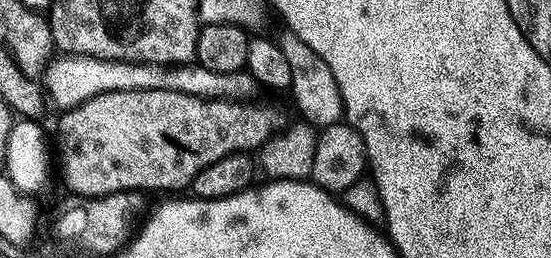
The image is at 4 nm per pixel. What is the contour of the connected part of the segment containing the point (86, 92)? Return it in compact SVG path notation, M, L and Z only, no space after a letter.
M59 55L56 58L56 61L47 70L44 68L42 73L44 72L43 85L47 88L48 93L46 96L49 101L49 96L51 96L52 103L59 108L59 111L66 111L89 100L90 97L96 97L109 91L181 91L185 95L193 95L194 97L224 97L226 101L250 101L258 98L258 93L261 93L257 79L253 79L253 75L243 69L232 73L218 73L217 71L209 71L197 63L154 65L144 61L106 61L96 57L77 57L74 55Z

